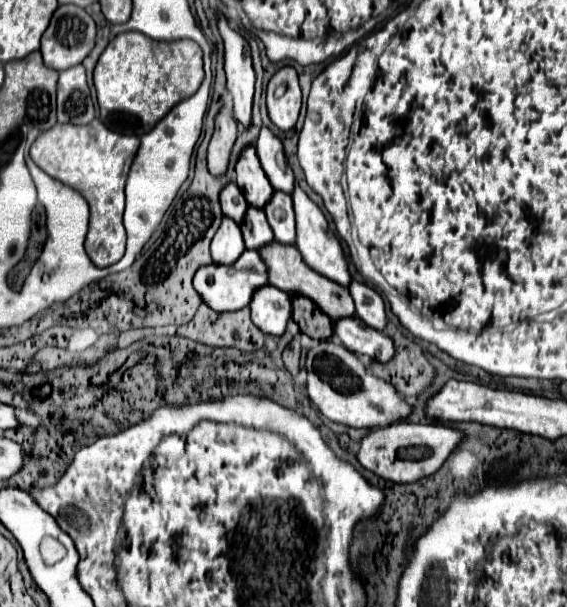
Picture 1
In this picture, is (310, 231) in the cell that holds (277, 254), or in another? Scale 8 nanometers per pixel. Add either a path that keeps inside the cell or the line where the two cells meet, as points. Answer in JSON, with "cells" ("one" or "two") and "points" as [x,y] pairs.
{"cells":"two","points":[[295,246],[301,252],[303,261],[314,272],[327,277],[327,279],[339,285],[350,288]]}

